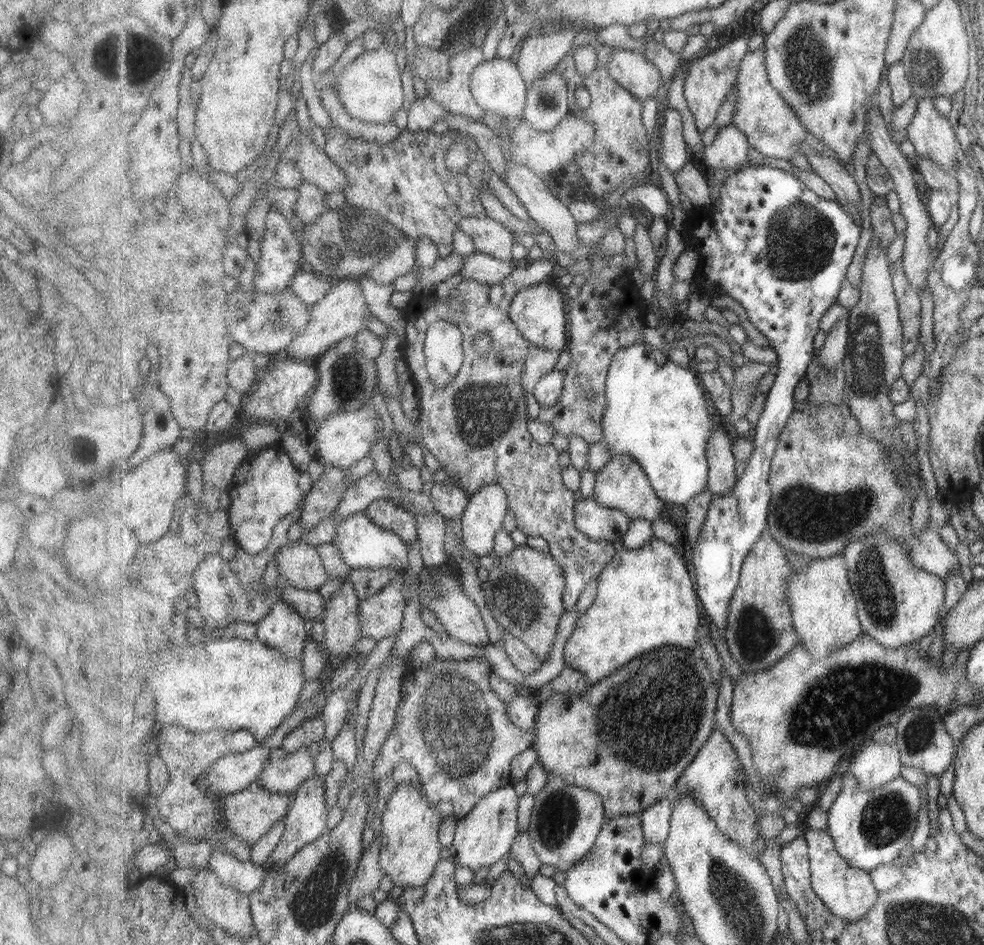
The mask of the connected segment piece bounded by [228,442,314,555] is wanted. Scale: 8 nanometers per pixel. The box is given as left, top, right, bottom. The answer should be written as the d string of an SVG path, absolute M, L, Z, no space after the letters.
M280 442L262 448L258 456L246 460L237 470L228 491L232 537L238 547L252 555L261 554L265 548L269 548L275 526L287 514L293 514L299 506L304 506L303 496L307 496L313 486L314 479L309 473L303 473L293 466L289 454Z

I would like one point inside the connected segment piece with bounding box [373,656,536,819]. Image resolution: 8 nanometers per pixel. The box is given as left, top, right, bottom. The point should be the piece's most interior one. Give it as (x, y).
(455, 730)

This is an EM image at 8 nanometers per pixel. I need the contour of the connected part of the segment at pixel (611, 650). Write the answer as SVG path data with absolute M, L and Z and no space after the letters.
M654 539L638 549L623 547L615 552L611 565L603 569L597 582L594 603L578 616L576 627L563 650L564 664L585 673L589 686L653 649L671 645L698 650L697 636L704 607L699 601L695 576L687 556L677 554L671 544Z

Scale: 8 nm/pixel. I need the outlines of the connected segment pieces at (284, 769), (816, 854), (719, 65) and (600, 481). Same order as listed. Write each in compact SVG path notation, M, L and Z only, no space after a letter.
M309 745L294 753L277 748L271 752L257 781L261 787L275 793L296 793L300 784L315 777L315 770L315 757Z
M811 830L803 832L809 845L809 862L811 863L811 882L815 892L825 901L825 905L837 917L847 921L857 921L869 913L879 900L879 889L873 883L871 872L857 869L845 859L836 848L835 839L825 830Z
M741 36L737 40L733 40L731 44L711 52L705 58L699 58L693 62L687 82L685 82L685 96L687 104L690 106L693 119L696 121L698 130L703 134L713 124L716 124L719 115L719 109L722 108L723 103L727 100L729 93L734 89L735 82L739 71L742 70L743 59L747 52L749 53L749 36Z
M619 454L611 458L601 470L596 472L596 478L594 499L602 506L623 510L632 520L643 519L651 522L657 519L667 520L664 501L656 494L643 466L633 456Z

